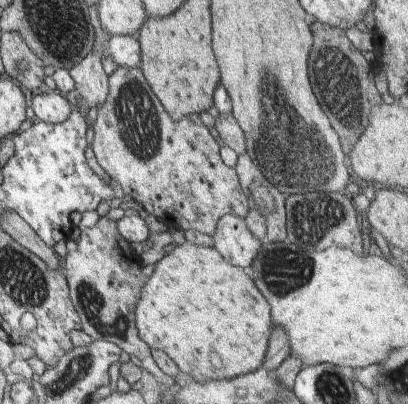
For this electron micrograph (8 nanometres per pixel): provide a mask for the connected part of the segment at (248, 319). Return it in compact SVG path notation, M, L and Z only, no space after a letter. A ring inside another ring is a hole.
M186 241L171 246L167 253L156 262L153 274L137 300L135 324L141 340L151 350L166 352L179 370L192 376L195 381L231 380L261 368L274 327L269 304L249 274L243 267L227 262L213 247L197 246Z

